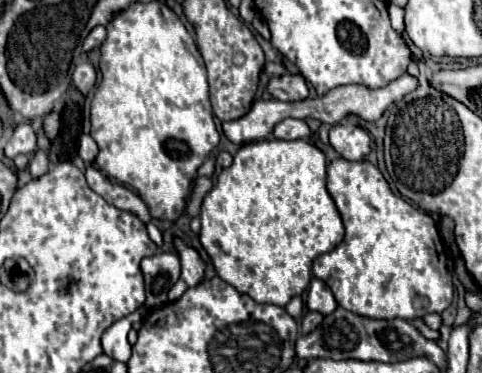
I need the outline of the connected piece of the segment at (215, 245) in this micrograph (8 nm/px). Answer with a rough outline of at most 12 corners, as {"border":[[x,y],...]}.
{"border":[[305,139],[243,145],[201,207],[221,279],[285,307],[343,241]]}

